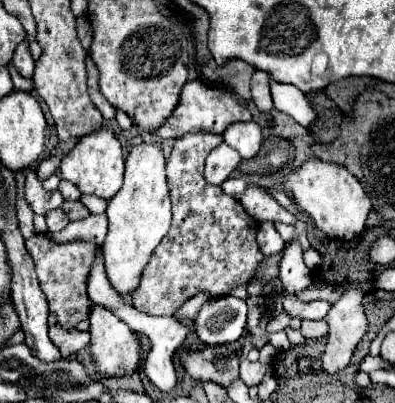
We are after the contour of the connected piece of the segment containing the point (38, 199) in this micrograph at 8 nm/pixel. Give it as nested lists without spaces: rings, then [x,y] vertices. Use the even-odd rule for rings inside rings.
[[[34,170],[26,172],[26,200],[36,214],[46,214],[50,210],[60,208],[64,202],[62,194],[58,190],[54,190],[54,192],[44,190],[44,186],[36,178]]]

